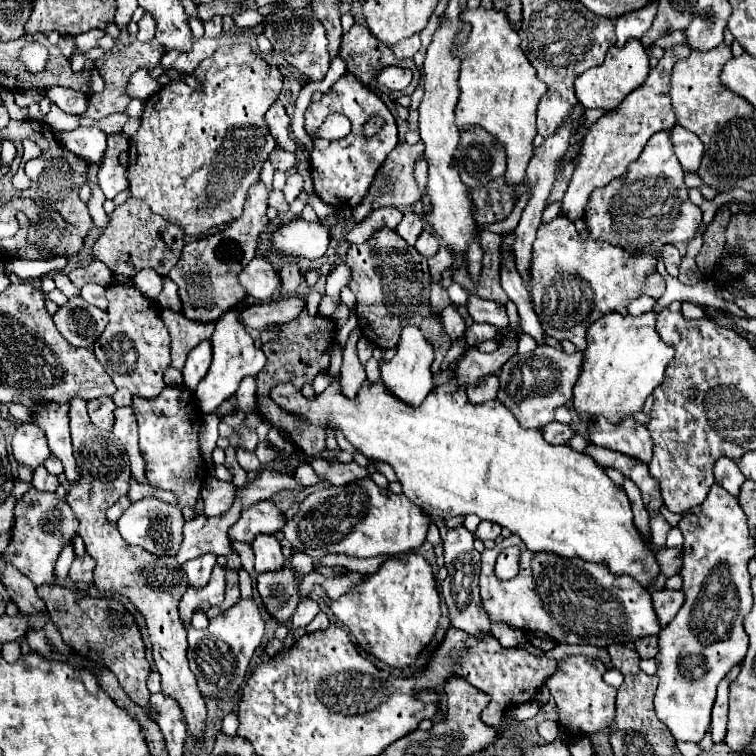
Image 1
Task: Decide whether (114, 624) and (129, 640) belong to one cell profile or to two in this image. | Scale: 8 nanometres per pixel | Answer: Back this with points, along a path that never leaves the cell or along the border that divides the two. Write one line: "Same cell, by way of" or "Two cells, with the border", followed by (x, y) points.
Same cell, by way of (123, 630)

